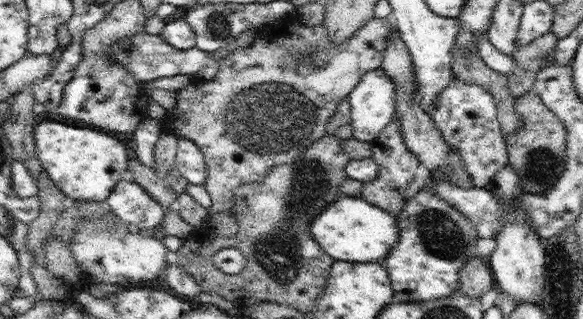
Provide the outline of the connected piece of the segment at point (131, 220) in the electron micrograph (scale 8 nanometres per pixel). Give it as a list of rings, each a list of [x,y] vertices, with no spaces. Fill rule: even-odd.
[[[119,181],[107,198],[112,216],[133,229],[159,226],[165,216],[161,204],[153,200],[135,181]]]

